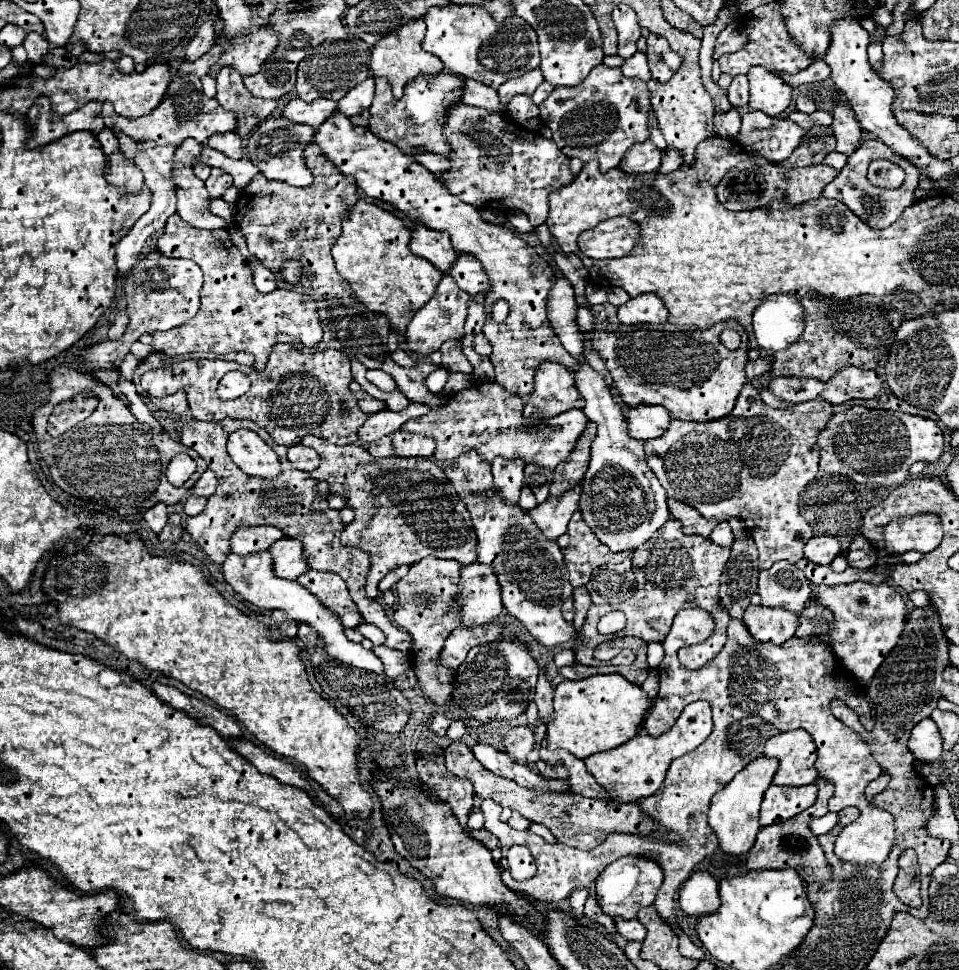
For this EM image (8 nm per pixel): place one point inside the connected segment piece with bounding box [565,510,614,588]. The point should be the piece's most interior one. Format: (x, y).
(584, 553)

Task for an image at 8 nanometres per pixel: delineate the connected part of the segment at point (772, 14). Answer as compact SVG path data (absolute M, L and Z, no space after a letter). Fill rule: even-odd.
M771 2L767 6L759 6L751 12L751 16L747 18L747 34L749 34L749 46L745 46L743 50L735 52L735 54L723 54L719 58L719 66L723 74L729 76L737 76L737 74L747 74L751 66L759 64L765 66L769 70L783 70L789 74L797 74L799 70L805 70L813 58L809 58L787 34L787 28L783 24L783 16L779 10L779 4Z

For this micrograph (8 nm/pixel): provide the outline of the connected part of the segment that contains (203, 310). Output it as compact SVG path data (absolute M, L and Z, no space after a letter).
M173 214L167 220L163 236L157 240L157 250L163 252L169 258L189 258L189 260L193 260L195 264L201 266L205 282L203 282L203 288L201 288L201 308L199 308L197 316L191 322L183 324L181 328L173 328L173 330L167 330L167 332L153 334L155 352L163 352L167 356L181 356L181 354L195 354L195 352L225 354L225 352L243 350L243 352L249 352L249 354L255 356L255 370L261 372L265 368L267 358L269 358L271 346L275 344L275 340L273 340L275 334L279 334L279 332L289 334L289 336L297 338L301 342L301 346L307 346L307 348L313 348L321 340L323 330L321 330L321 324L319 324L317 306L311 300L311 296L299 294L295 290L279 290L279 288L269 292L269 294L259 292L255 288L253 280L251 280L251 270L247 268L245 258L235 248L229 232L225 228L219 228L219 230L191 228L189 224L185 224L181 220L179 214Z

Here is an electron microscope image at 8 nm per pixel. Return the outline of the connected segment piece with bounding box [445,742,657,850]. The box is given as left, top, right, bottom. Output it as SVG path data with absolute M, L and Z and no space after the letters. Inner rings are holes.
M451 742L451 746L445 748L445 764L447 764L447 770L453 772L455 776L467 778L473 784L477 796L491 798L501 806L509 806L509 808L521 812L527 820L547 826L559 842L563 842L567 846L573 846L573 848L579 848L579 850L593 850L597 844L601 844L605 840L605 836L609 832L631 832L631 834L641 834L643 832L643 834L651 834L653 828L657 828L657 824L651 818L643 816L639 806L635 806L635 804L593 800L593 798L583 798L583 796L573 794L573 792L567 792L567 794L565 792L563 794L557 794L557 792L539 794L535 790L521 788L521 786L517 786L515 782L511 782L507 778L501 778L501 776L495 776L493 772L487 772L487 768L483 768L475 760L471 748L465 746L463 742Z

